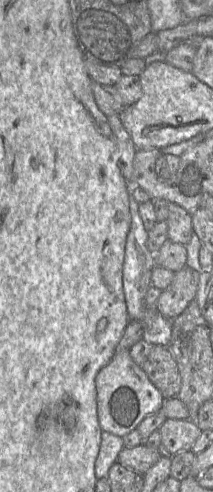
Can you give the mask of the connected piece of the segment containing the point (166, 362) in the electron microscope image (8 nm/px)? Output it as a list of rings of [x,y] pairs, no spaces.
[[[154,345],[140,367],[165,400],[177,398],[181,389],[181,377],[169,347]]]

